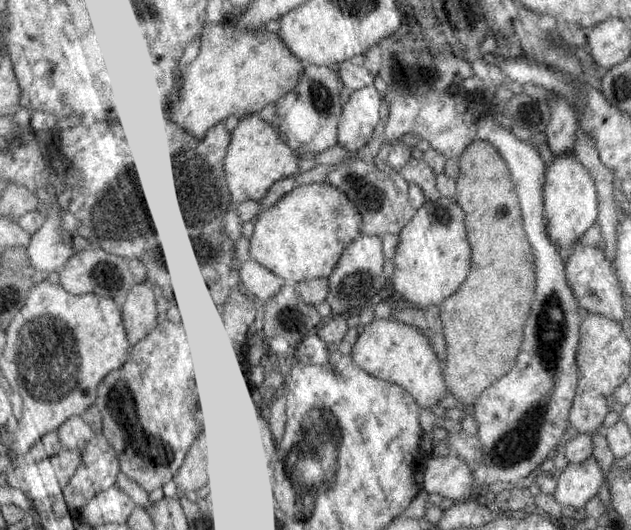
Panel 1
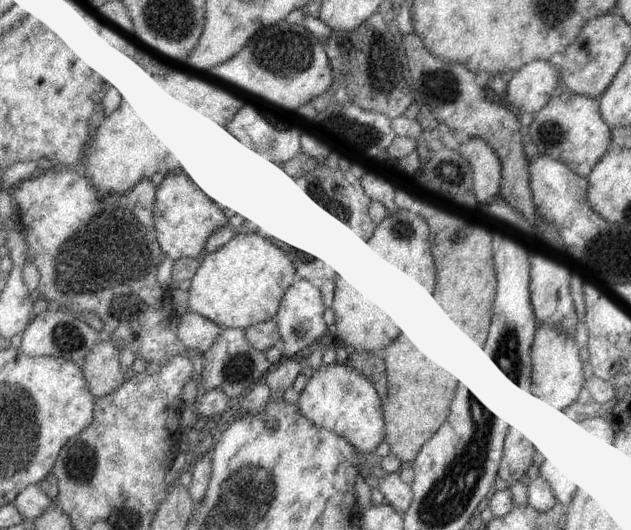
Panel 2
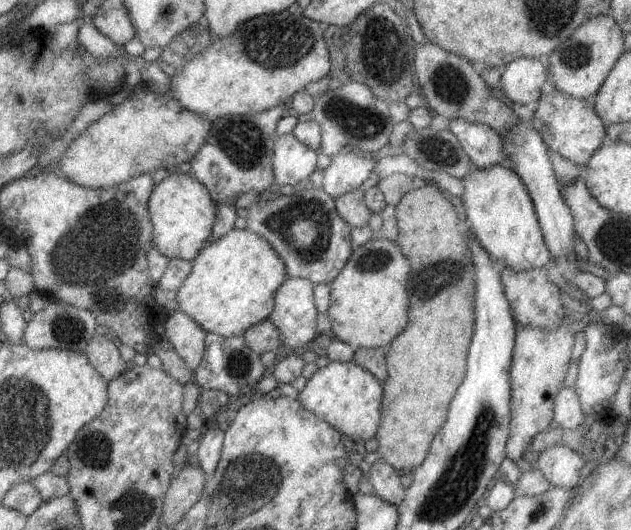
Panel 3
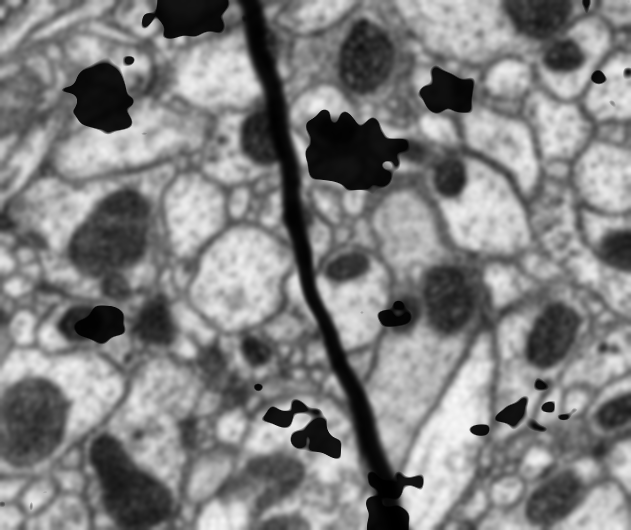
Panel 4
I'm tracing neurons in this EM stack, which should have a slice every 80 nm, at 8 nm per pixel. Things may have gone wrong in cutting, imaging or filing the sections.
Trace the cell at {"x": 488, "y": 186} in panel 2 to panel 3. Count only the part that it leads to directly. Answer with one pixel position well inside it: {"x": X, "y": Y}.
{"x": 483, "y": 147}

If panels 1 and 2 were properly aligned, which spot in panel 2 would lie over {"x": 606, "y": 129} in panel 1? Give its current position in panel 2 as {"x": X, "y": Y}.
{"x": 540, "y": 181}

